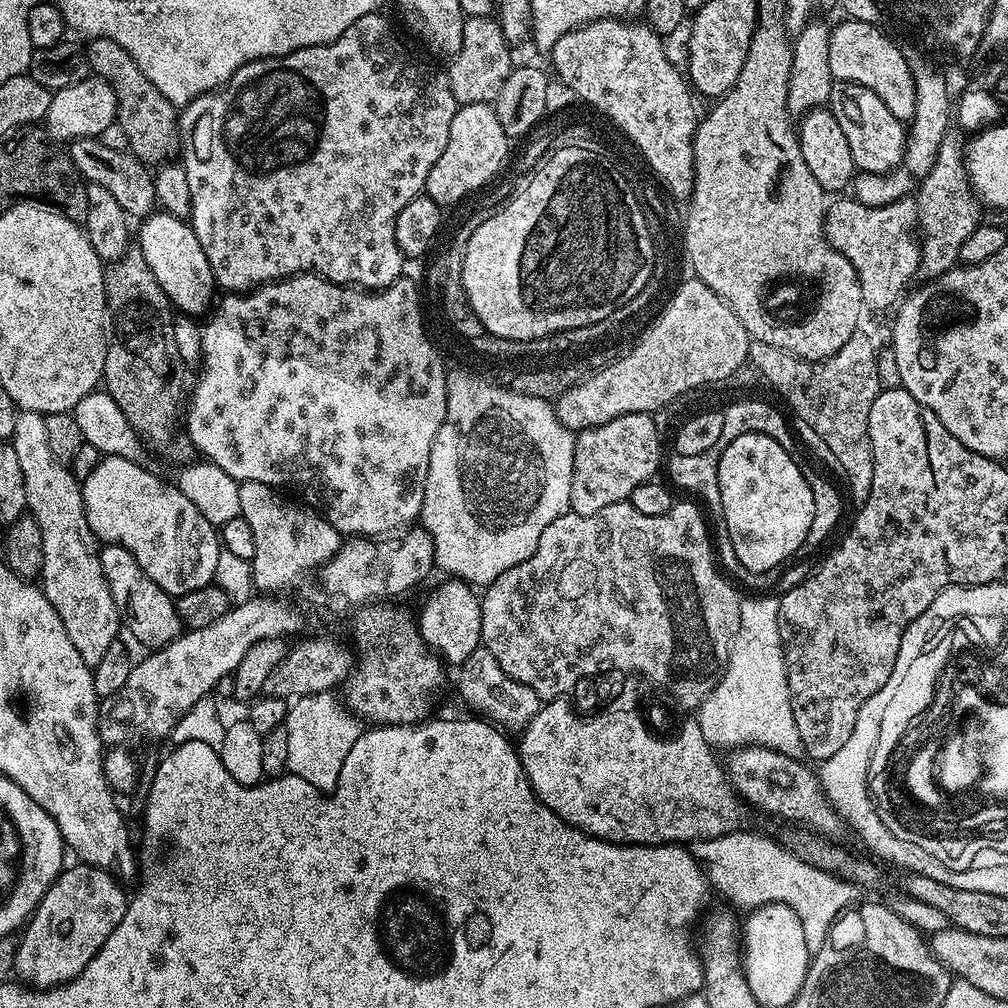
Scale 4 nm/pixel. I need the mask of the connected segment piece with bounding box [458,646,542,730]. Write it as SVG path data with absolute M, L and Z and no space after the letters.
M483 646L476 648L474 654L470 654L470 658L466 658L466 662L459 665L458 672L460 672L461 698L476 711L473 713L483 714L501 729L524 729L542 707L540 696L534 694L530 686L522 686L522 682L510 678L510 674L506 674L506 670L498 666L498 658L494 658L494 654L490 654L490 650L486 650Z

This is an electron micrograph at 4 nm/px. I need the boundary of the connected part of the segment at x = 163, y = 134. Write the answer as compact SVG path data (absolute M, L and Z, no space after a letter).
M101 36L89 39L86 44L86 55L89 69L101 80L106 81L114 90L116 95L116 123L120 124L122 131L126 133L128 151L149 166L159 166L171 161L175 157L172 155L175 152L177 155L182 148L177 105L169 102L166 94L162 94L162 90L158 90L158 86L154 86L154 82L150 82L150 78L146 78L146 74L142 74L142 70L138 70L138 62L134 62L134 58L130 58L130 53L122 46L118 46L118 42Z

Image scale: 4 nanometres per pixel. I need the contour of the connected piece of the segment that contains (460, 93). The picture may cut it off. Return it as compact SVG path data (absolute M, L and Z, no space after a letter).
M469 16L462 26L462 46L451 53L446 67L450 90L457 105L492 104L513 70L512 49L499 20L492 16Z

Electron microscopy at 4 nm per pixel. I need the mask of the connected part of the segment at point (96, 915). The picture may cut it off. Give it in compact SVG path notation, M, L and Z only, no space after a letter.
M76 862L76 865L71 868L71 866L65 867L63 871L61 871L60 875L56 878L56 883L51 884L49 888L46 890L46 894L43 898L40 899L40 905L34 909L32 915L28 917L22 931L19 933L20 940L18 939L18 943L16 944L16 955L14 957L14 972L25 985L31 986L37 990L47 990L49 988L54 988L58 984L66 984L69 980L75 978L75 976L79 976L80 971L82 971L86 965L89 964L90 961L95 958L100 953L100 947L106 942L106 938L110 938L110 934L113 930L118 926L118 922L122 922L122 918L126 914L126 910L128 909L128 901L129 897L124 896L124 892L119 888L117 877L113 875L111 871L96 868L93 864L86 864L83 862Z

